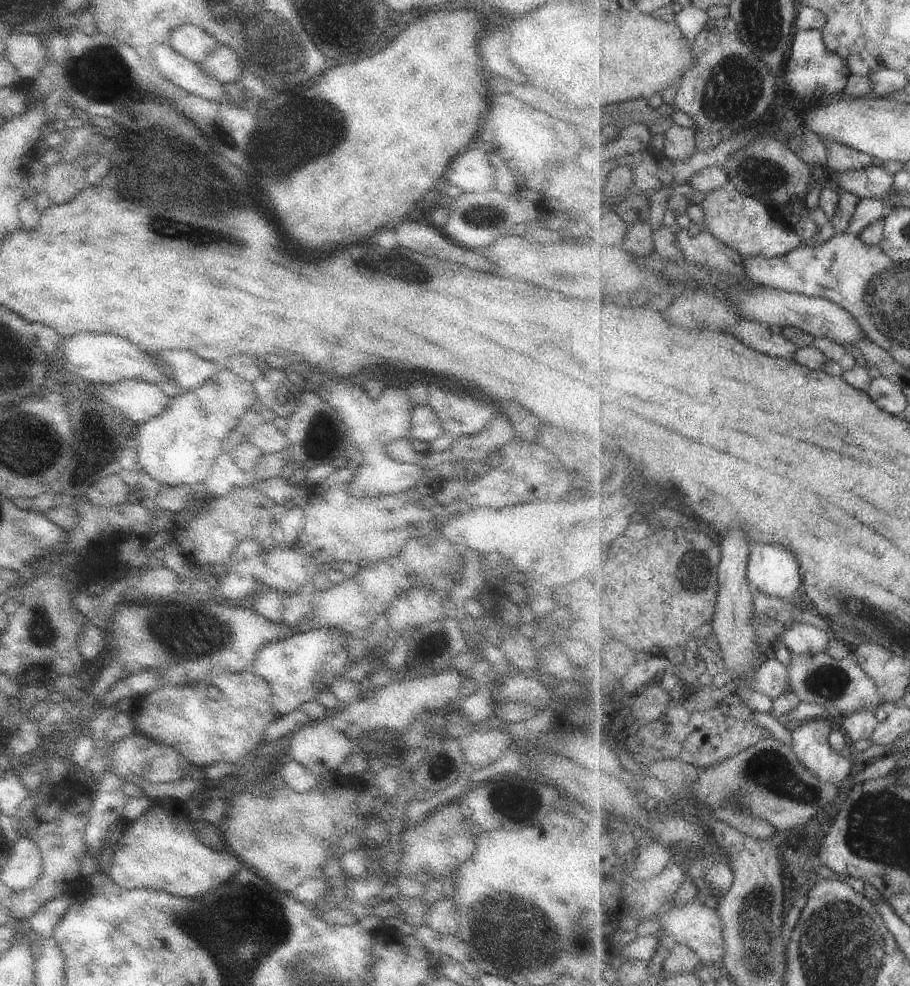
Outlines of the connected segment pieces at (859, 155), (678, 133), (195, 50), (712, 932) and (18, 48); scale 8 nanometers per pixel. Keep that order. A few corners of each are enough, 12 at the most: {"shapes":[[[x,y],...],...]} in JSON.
{"shapes":[[[829,144],[830,172],[844,175],[879,164],[873,155]],[[672,126],[664,154],[686,161],[697,152],[697,129]],[[202,28],[171,31],[170,46],[199,64],[222,46]],[[702,899],[665,909],[659,928],[721,966],[727,951],[718,909]],[[12,34],[9,62],[24,80],[47,62],[46,45],[32,34]]]}

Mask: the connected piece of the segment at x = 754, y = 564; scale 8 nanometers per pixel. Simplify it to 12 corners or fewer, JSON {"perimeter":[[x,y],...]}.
{"perimeter":[[758,544],[749,561],[752,589],[795,599],[800,560],[786,546]]}

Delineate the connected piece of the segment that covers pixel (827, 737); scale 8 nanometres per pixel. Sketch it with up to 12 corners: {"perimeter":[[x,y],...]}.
{"perimeter":[[837,720],[805,721],[794,755],[822,783],[840,783],[854,760],[831,746]]}

